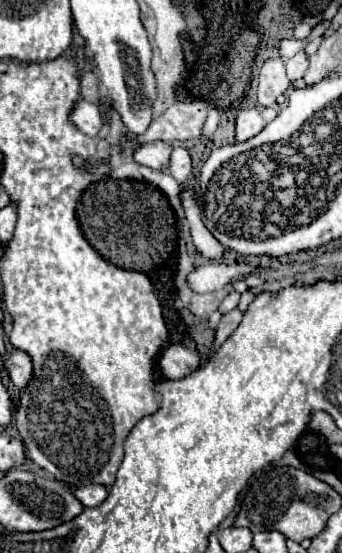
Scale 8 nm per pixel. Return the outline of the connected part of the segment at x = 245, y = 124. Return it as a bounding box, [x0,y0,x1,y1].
[236,108,266,142]

